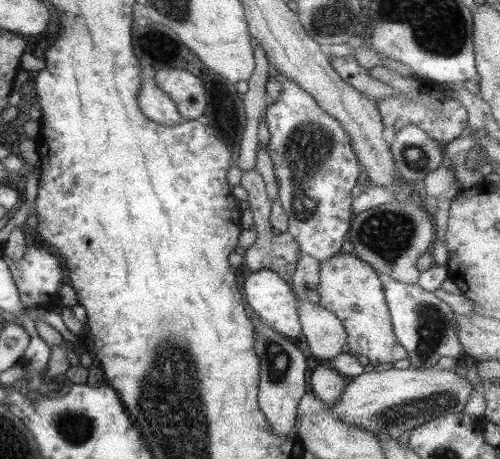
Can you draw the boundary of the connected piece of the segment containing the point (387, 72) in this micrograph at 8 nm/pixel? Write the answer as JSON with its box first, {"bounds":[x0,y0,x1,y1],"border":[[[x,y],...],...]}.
{"bounds":[366,67,468,146],"border":[[[370,67],[366,72],[373,79],[379,80],[396,91],[396,94],[374,101],[384,129],[397,134],[406,125],[416,125],[419,130],[423,131],[423,134],[427,135],[427,138],[431,138],[442,146],[468,133],[467,110],[463,104],[458,104],[449,97],[436,101],[418,89],[418,85],[421,83],[418,78],[401,75],[386,67]]]}

